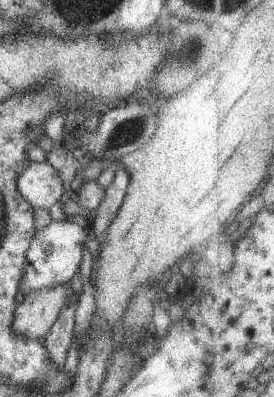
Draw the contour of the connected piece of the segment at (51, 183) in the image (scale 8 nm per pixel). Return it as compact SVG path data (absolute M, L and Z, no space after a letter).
M29 162L17 177L16 186L34 209L48 210L64 192L59 172L47 162Z

